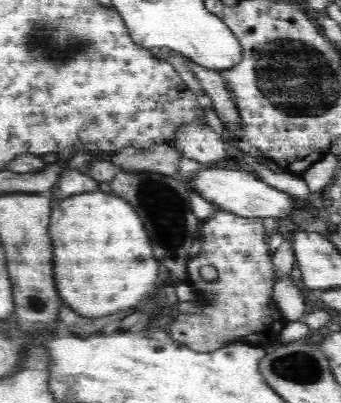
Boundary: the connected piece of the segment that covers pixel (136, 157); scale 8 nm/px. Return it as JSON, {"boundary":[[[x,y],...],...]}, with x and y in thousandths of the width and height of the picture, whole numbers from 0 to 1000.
{"boundary":[[[504,357],[457,360],[457,367],[352,370],[323,400],[364,427],[443,427],[475,437],[516,437],[528,414],[531,380]]]}

